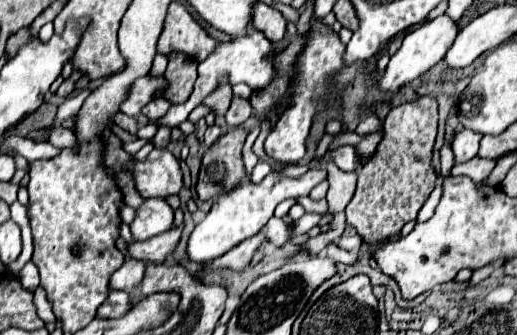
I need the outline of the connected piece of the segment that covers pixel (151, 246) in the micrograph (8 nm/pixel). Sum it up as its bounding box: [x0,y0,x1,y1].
[128,224,184,262]

